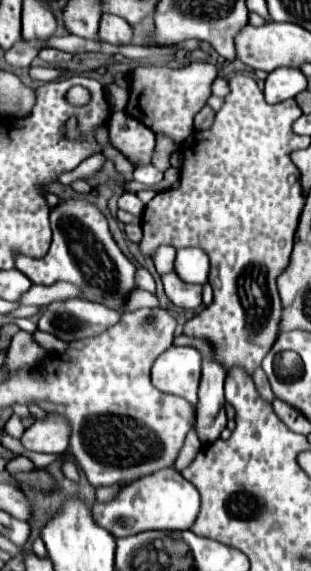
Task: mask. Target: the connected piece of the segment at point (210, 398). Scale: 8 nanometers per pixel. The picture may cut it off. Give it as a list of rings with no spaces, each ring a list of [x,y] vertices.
[[[179,335],[173,339],[173,345],[191,345],[203,355],[203,375],[199,385],[199,401],[197,401],[197,437],[201,443],[213,443],[219,439],[221,431],[227,425],[225,417],[225,397],[223,397],[223,381],[225,369],[213,359],[211,345],[203,339],[193,339]]]

